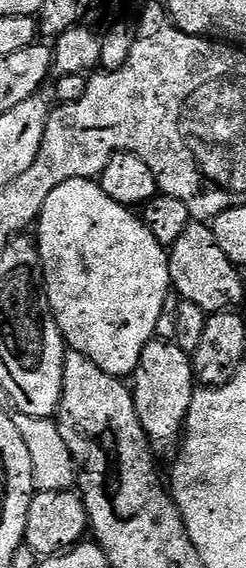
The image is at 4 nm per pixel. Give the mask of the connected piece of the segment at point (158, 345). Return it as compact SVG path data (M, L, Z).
M152 339L144 347L142 358L138 368L132 374L132 392L136 411L140 415L140 423L146 429L146 436L149 437L154 452L159 458L166 457L179 448L183 432L186 428L188 411L192 407L192 399L196 392L196 378L194 376L194 363L191 354L185 353L173 340L158 341Z

